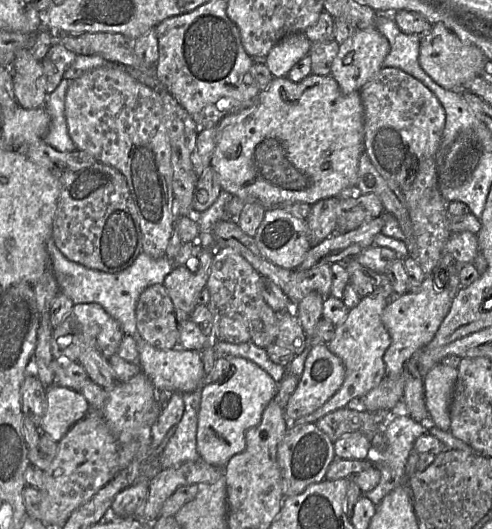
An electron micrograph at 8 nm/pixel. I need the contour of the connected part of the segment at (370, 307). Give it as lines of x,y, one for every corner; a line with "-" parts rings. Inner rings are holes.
361,297
359,304
350,309
345,321
336,326
334,337
327,343
329,350
338,356
345,368
345,378
339,390
313,413
296,420
287,420
287,431
304,424
315,423
328,413
347,408
353,399
360,399
376,388
386,376
384,353
391,344
391,337
382,322
382,314
388,304
384,297

